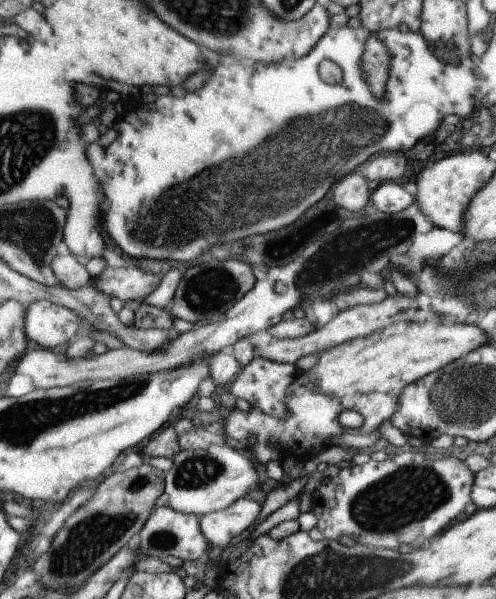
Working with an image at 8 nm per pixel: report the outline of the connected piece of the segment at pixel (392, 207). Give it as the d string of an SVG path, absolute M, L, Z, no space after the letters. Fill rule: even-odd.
M394 182L380 184L378 189L371 194L371 202L374 207L388 215L402 213L414 202L414 198Z

